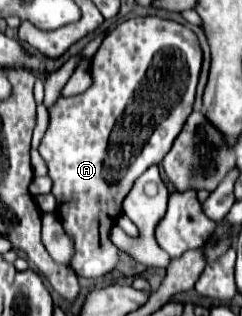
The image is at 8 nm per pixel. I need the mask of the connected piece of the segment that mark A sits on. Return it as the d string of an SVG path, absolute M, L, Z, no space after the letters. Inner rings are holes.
M157 16L131 18L113 28L91 58L93 84L83 94L61 98L47 108L49 128L41 138L39 152L49 166L59 220L75 242L75 256L71 260L75 274L85 278L101 278L117 266L119 250L111 244L109 236L117 216L121 214L121 202L131 190L133 182L149 166L163 160L183 128L183 122L191 114L201 60L203 54L197 36L187 26Z

